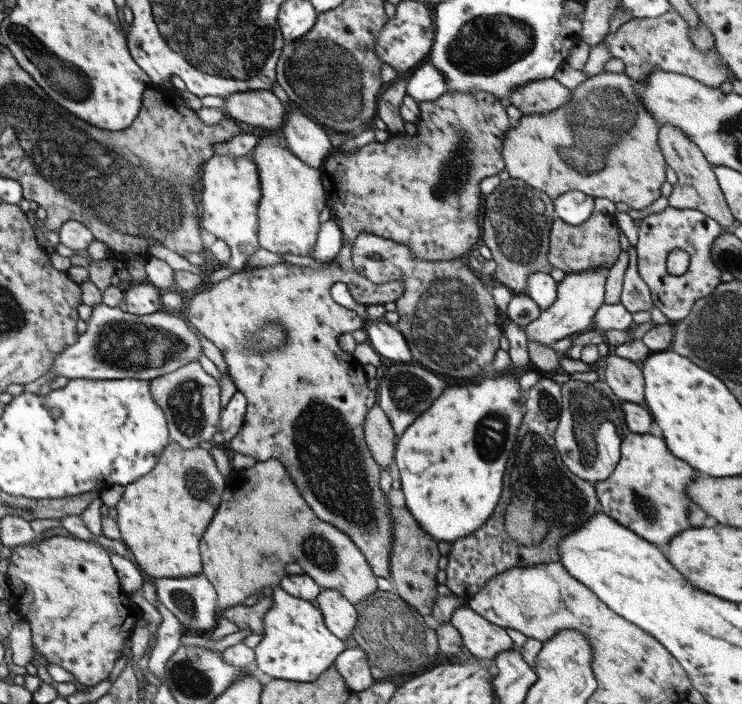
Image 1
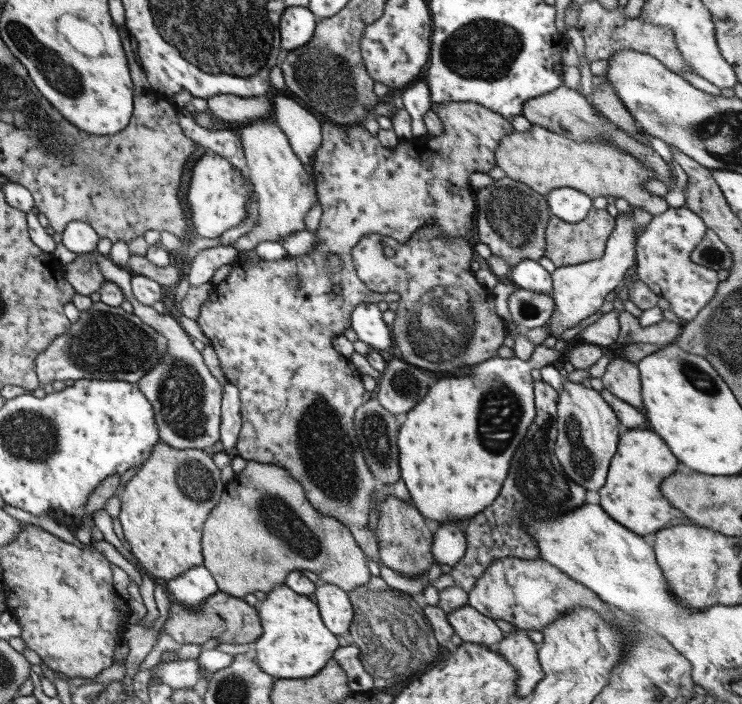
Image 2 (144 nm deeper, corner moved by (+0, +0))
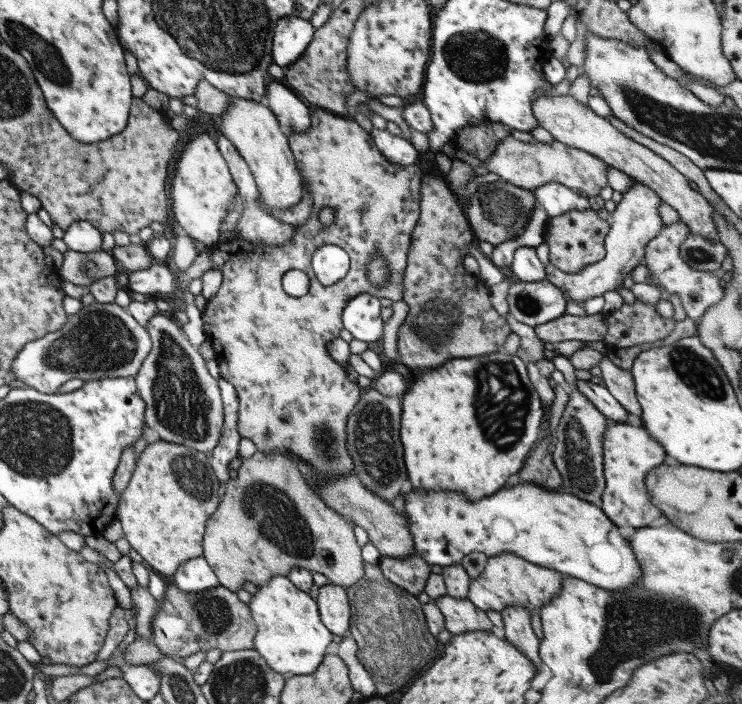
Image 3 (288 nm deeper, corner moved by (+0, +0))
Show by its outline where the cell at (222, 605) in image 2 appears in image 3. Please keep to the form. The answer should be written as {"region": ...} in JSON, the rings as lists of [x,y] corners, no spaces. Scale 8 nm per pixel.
{"region":[[[175,584],[167,586],[165,598],[159,604],[159,612],[151,620],[153,642],[155,646],[171,658],[187,658],[197,650],[219,648],[221,652],[229,650],[251,650],[253,638],[257,634],[257,626],[251,618],[251,610],[247,604],[239,602],[235,592],[217,586],[213,590],[205,590],[199,594],[187,594],[179,590]]]}

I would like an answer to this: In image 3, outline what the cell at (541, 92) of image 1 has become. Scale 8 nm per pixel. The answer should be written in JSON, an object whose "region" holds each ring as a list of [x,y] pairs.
{"region":[[[571,94],[537,96],[531,104],[531,110],[533,110],[533,118],[537,120],[537,126],[547,130],[555,142],[565,144],[569,148],[583,150],[583,152],[599,158],[601,162],[607,162],[611,168],[625,172],[627,176],[635,178],[639,184],[645,184],[647,188],[651,188],[661,198],[661,202],[675,208],[679,214],[679,220],[683,220],[689,226],[691,234],[701,234],[713,242],[719,240],[715,224],[711,220],[713,218],[711,204],[707,202],[707,198],[703,198],[701,192],[695,192],[687,186],[687,178],[677,168],[673,168],[671,162],[663,160],[655,152],[651,152],[649,148],[641,146],[631,136],[625,136],[607,118],[593,114],[587,108],[587,104],[575,100]]]}

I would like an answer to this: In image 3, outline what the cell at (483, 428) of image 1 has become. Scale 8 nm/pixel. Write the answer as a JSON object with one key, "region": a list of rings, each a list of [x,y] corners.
{"region":[[[495,352],[479,358],[449,360],[415,378],[411,388],[413,390],[407,390],[401,398],[401,442],[411,490],[419,490],[421,494],[461,492],[461,498],[467,502],[477,502],[483,496],[495,494],[511,474],[523,468],[521,462],[529,456],[527,452],[531,452],[529,448],[533,448],[539,436],[543,406],[529,380],[527,364],[523,364],[519,356]]]}

